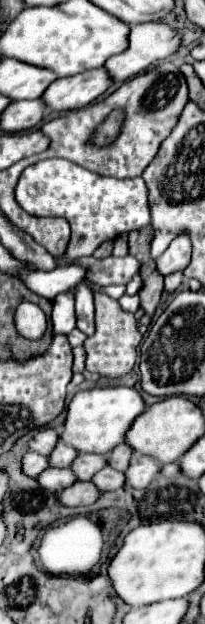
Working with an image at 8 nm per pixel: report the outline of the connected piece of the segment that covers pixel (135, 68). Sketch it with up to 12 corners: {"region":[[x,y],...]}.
{"region":[[166,22],[132,26],[130,48],[106,62],[128,80],[178,52],[182,36]]}

